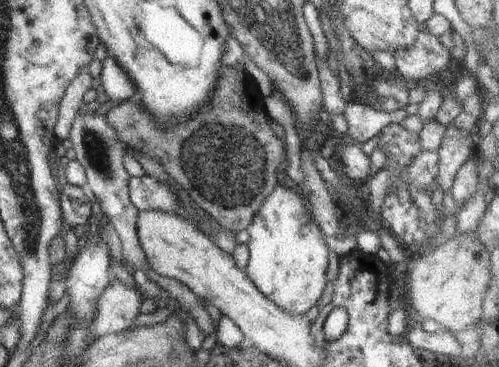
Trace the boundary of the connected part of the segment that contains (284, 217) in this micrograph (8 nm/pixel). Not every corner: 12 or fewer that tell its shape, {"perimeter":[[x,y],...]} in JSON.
{"perimeter":[[277,184],[248,231],[246,278],[305,315],[327,288],[324,234]]}

